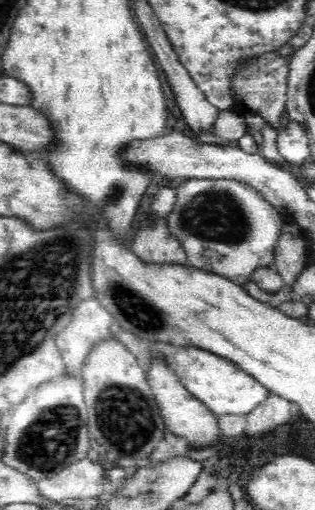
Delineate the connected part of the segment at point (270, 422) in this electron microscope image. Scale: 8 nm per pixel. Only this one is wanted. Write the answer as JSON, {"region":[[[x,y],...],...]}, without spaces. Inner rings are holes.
{"region":[[[271,395],[256,408],[247,414],[247,425],[244,434],[248,437],[263,435],[265,431],[280,429],[283,419],[289,419],[291,401]]]}

